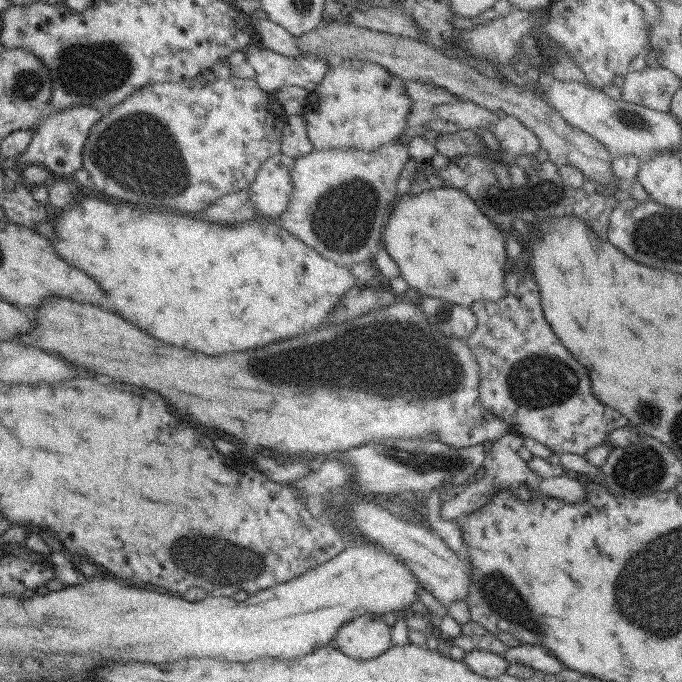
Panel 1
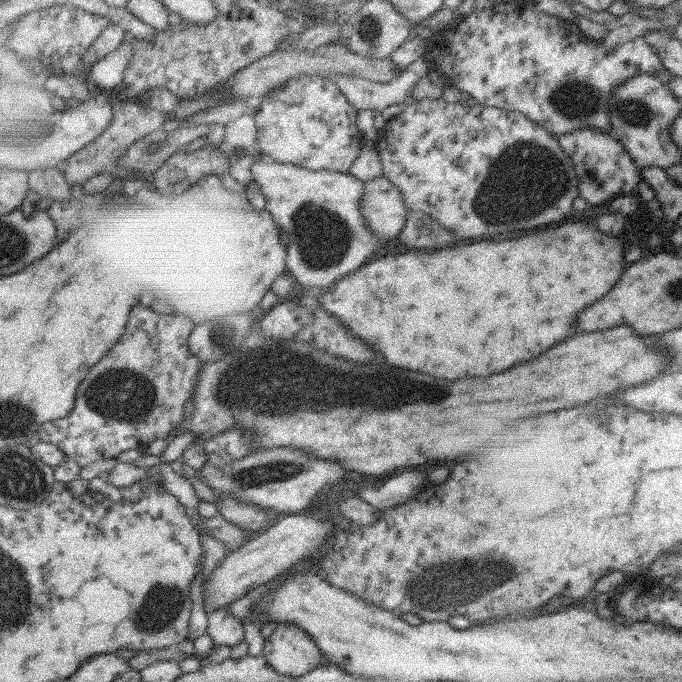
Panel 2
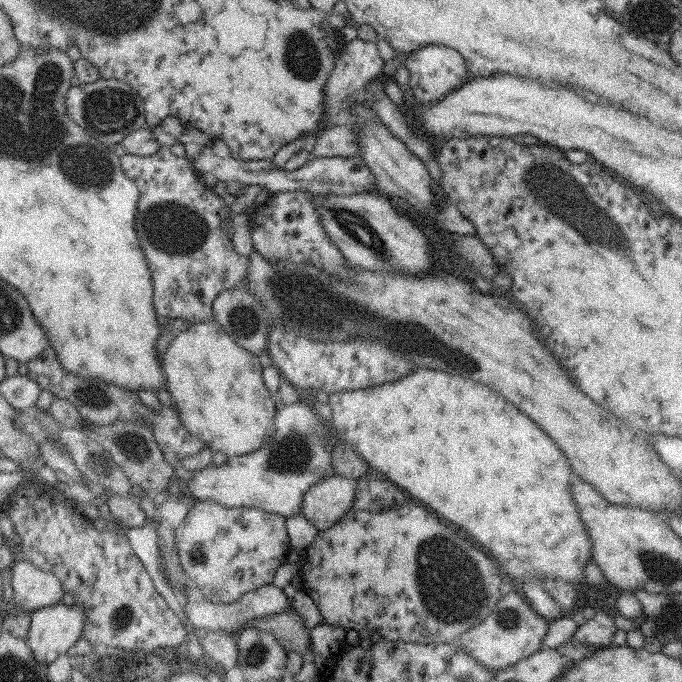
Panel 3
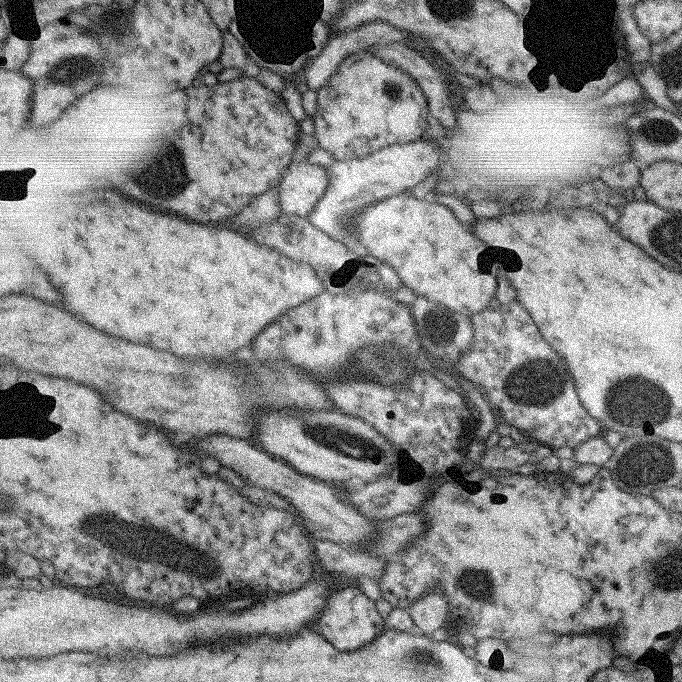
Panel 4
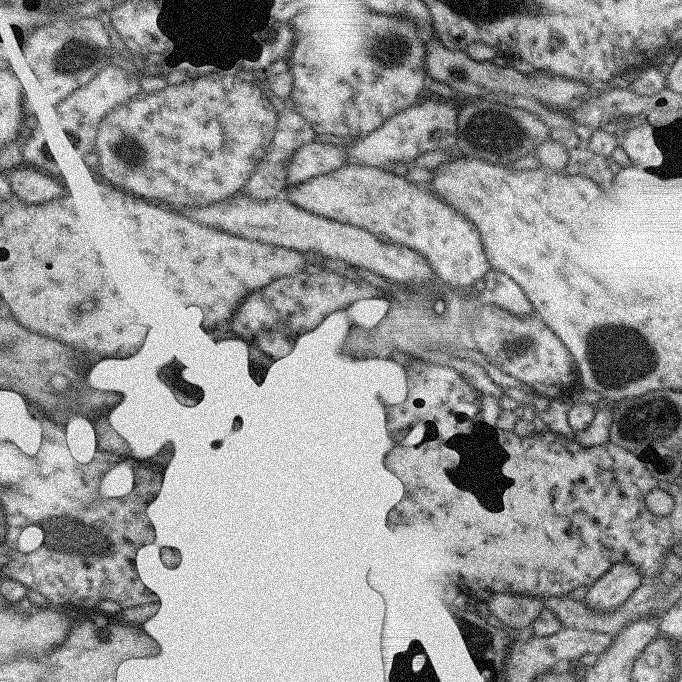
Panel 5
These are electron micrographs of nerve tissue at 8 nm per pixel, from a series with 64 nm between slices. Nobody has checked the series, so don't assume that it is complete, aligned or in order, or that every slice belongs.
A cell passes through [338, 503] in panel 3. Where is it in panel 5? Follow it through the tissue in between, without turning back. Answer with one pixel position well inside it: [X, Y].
[313, 160]

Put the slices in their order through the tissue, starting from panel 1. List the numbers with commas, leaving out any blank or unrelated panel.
1, 2, 3, 4, 5

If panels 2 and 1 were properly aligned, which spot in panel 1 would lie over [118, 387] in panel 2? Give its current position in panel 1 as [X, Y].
[542, 375]

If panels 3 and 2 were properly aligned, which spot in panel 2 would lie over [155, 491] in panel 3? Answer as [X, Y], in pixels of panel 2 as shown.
[212, 147]

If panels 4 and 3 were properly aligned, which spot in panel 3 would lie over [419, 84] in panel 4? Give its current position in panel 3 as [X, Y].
[172, 550]

